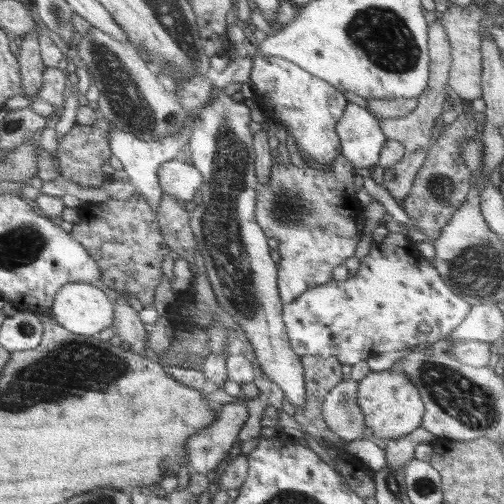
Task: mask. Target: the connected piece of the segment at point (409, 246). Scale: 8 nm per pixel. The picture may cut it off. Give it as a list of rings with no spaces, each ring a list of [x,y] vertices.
[[[389,232],[381,242],[371,244],[369,255],[359,260],[359,269],[351,273],[347,280],[334,279],[310,288],[292,303],[284,304],[285,327],[293,351],[299,357],[335,356],[340,365],[354,365],[382,352],[406,350],[425,342],[432,345],[447,338],[461,324],[472,306],[466,301],[466,296],[456,293],[442,280],[437,268],[432,270],[426,257],[417,254],[414,258],[396,258],[402,254],[412,255],[416,251],[415,246],[404,234]]]

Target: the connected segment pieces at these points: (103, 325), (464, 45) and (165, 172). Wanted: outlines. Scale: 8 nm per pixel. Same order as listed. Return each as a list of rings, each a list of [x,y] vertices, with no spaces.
[[[71,282],[55,296],[53,319],[76,334],[98,334],[113,326],[113,301],[95,284]]]
[[[474,3],[466,7],[454,6],[437,16],[444,33],[448,37],[451,48],[451,67],[449,70],[448,84],[458,96],[466,101],[481,98],[481,72],[484,70],[484,62],[480,62],[480,36],[478,36],[478,22],[480,14],[484,14],[480,4]]]
[[[174,158],[158,170],[158,180],[163,194],[184,202],[193,200],[203,185],[200,171],[186,161]]]

